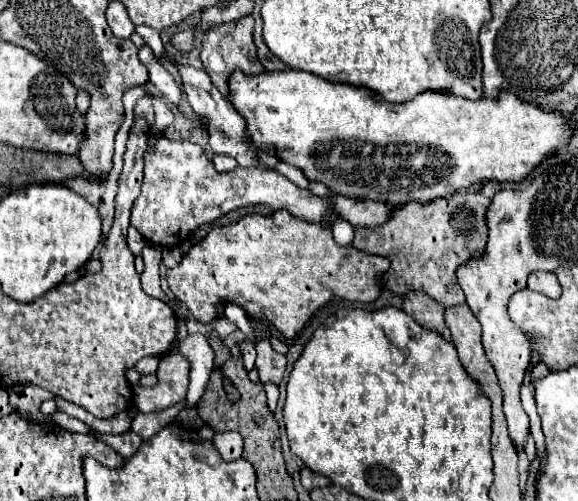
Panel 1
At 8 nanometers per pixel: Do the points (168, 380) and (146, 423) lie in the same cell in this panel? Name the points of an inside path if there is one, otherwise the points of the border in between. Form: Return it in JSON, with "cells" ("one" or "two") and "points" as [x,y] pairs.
{"cells":"two","points":[[138,411],[144,413],[160,412],[170,408],[173,404],[177,404],[177,402],[181,402],[181,400],[186,400]]}

